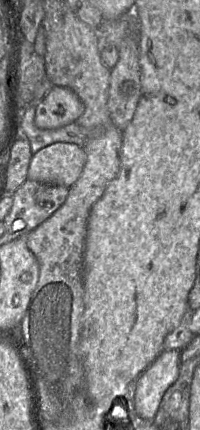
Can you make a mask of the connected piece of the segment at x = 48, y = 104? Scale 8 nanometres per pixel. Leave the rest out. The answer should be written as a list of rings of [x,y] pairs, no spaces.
[[[53,85],[36,106],[35,124],[54,129],[75,122],[84,112],[84,104],[69,88]]]

